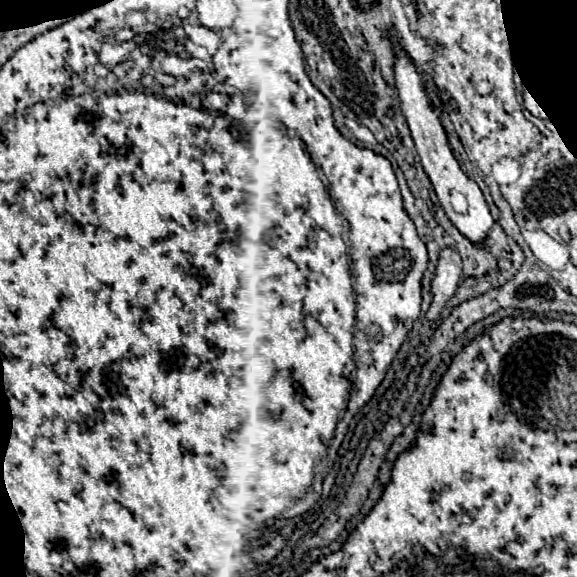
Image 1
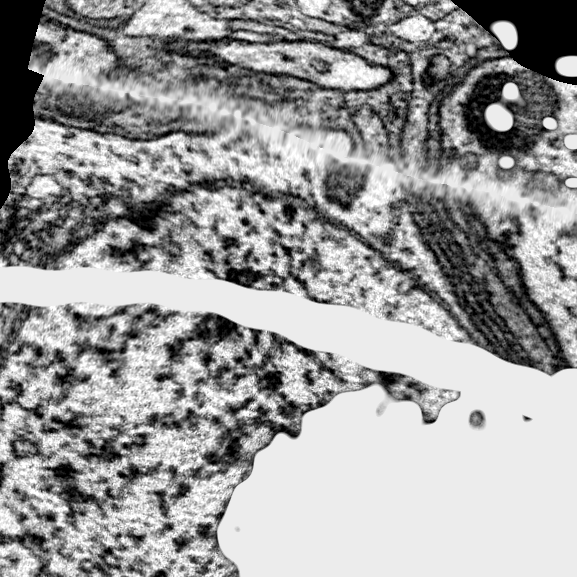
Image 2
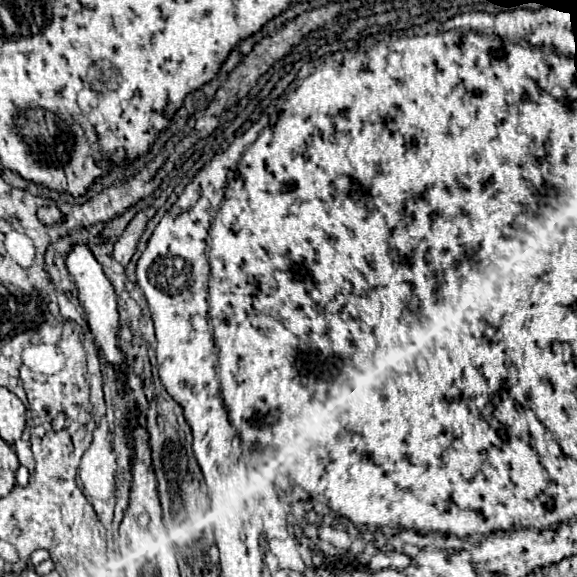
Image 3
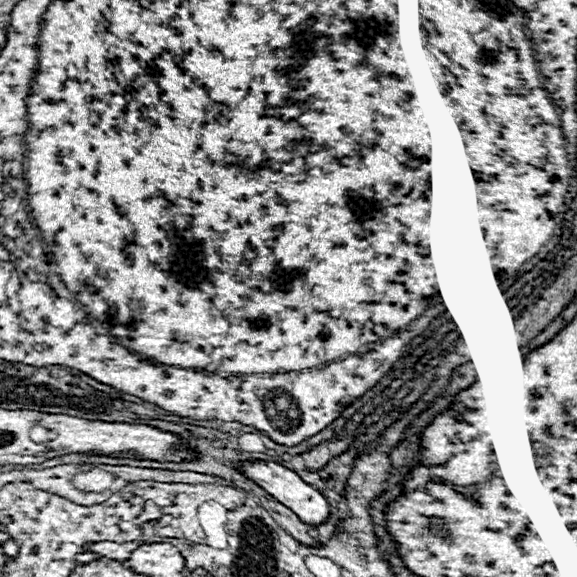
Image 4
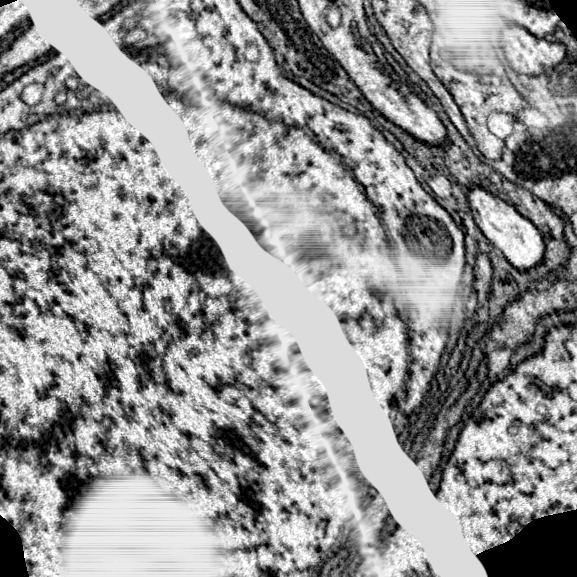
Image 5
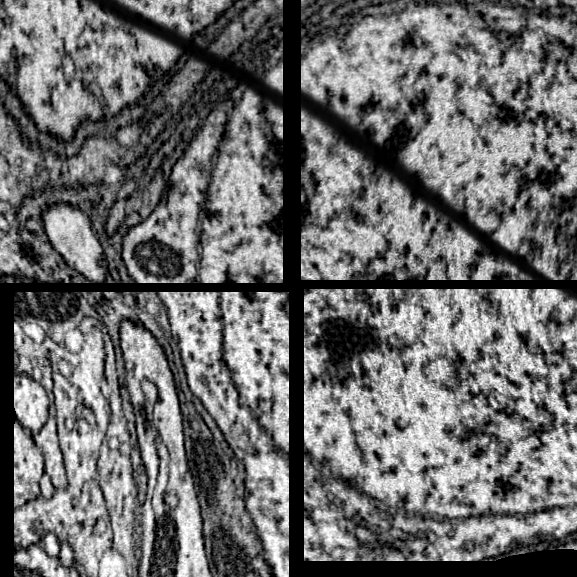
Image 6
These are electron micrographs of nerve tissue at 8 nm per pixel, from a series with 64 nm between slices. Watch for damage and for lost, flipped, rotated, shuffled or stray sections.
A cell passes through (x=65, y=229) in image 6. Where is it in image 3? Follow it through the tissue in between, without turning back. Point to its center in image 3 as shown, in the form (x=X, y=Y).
(x=100, y=300)

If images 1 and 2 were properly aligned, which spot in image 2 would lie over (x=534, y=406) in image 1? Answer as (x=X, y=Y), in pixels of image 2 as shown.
(x=518, y=139)

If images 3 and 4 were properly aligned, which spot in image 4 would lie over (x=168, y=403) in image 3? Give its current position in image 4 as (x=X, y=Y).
(x=152, y=409)

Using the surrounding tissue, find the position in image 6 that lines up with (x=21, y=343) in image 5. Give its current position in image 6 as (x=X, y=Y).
(x=561, y=309)

